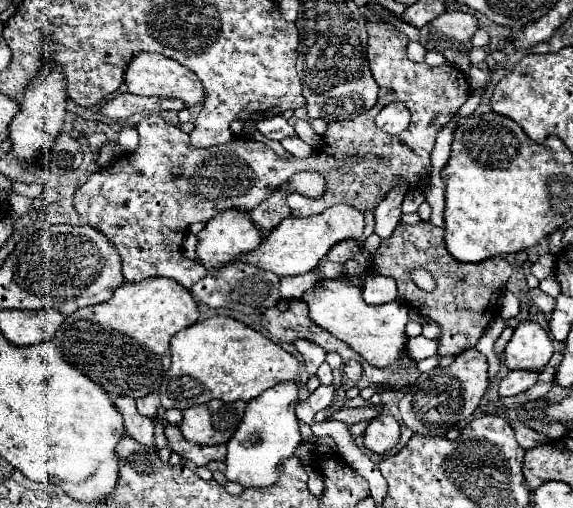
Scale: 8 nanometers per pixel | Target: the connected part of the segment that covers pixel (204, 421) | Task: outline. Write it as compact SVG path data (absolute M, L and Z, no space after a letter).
M210 401L206 405L190 407L184 411L184 419L178 425L184 439L198 445L228 443L238 429L246 403L234 401Z

